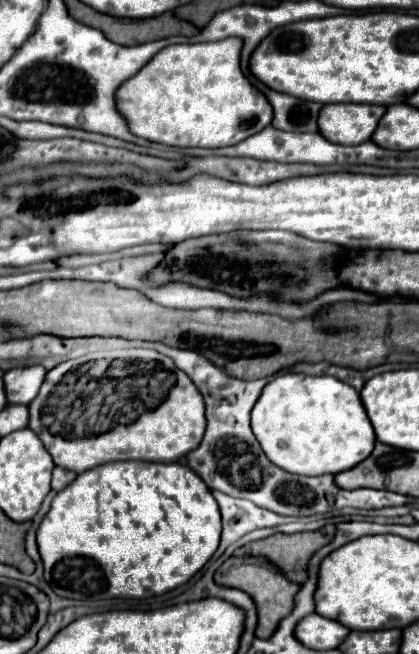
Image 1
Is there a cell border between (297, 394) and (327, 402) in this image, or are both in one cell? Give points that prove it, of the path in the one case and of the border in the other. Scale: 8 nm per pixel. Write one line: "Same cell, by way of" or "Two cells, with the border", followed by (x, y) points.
Same cell, by way of (297, 401), (322, 416)

